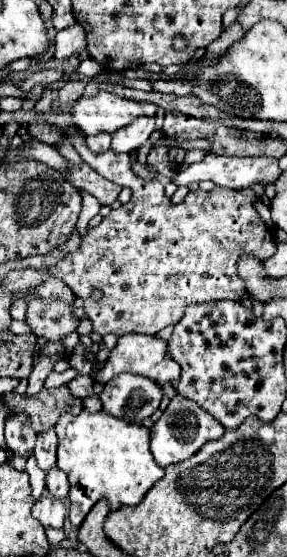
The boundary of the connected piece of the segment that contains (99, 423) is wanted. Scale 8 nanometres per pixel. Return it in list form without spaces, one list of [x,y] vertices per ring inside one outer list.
[[[82,409],[80,415],[64,413],[56,423],[58,435],[58,469],[62,469],[70,479],[70,523],[80,527],[88,511],[100,499],[108,499],[110,509],[118,509],[120,505],[138,505],[144,495],[152,489],[152,485],[164,477],[164,469],[154,461],[150,453],[150,431],[144,425],[128,423],[126,419],[114,417],[104,409],[98,413],[90,413]]]

